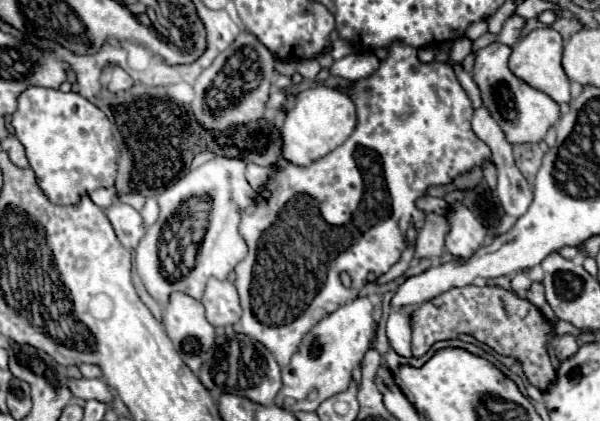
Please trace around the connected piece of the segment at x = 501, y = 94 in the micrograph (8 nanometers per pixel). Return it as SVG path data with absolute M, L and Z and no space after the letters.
M493 42L485 48L481 48L477 52L473 80L477 82L477 86L481 90L483 104L489 108L491 116L499 122L499 126L503 128L503 132L511 144L541 142L545 138L545 132L551 126L555 126L555 122L559 120L561 106L553 98L531 88L523 80L515 78L513 72L507 68L509 54L511 54L511 48L505 44L499 44L499 42Z

